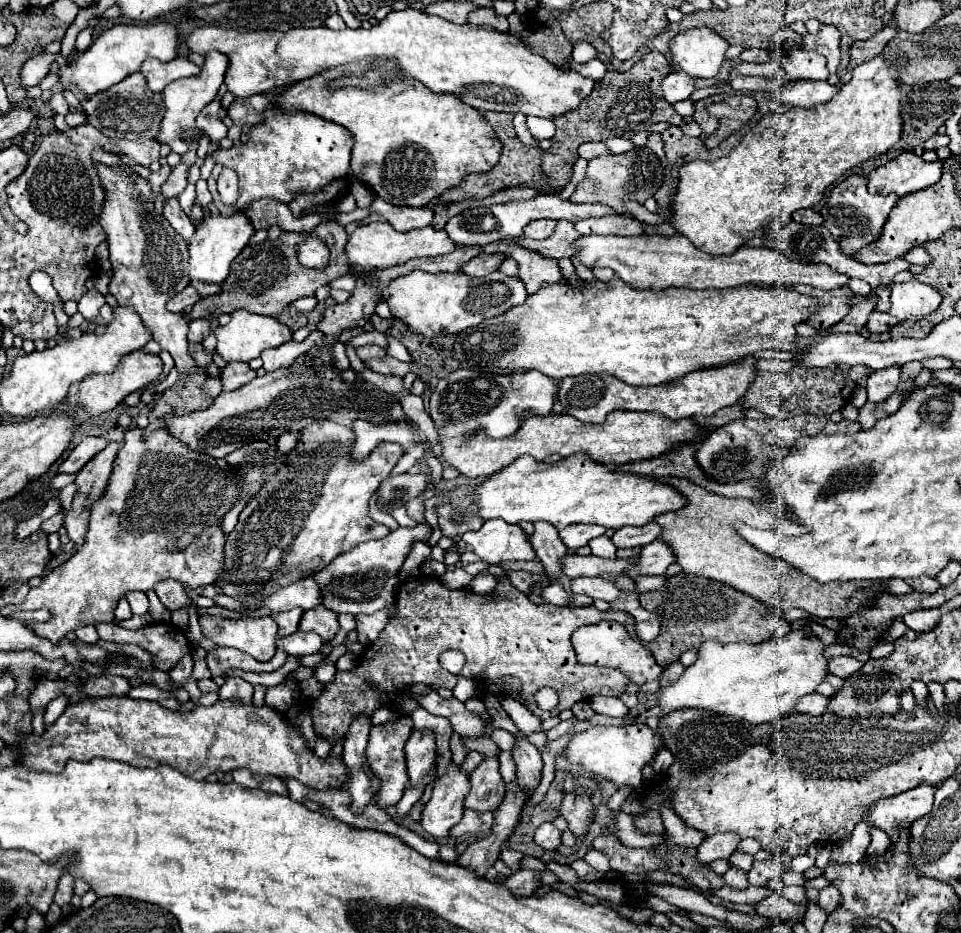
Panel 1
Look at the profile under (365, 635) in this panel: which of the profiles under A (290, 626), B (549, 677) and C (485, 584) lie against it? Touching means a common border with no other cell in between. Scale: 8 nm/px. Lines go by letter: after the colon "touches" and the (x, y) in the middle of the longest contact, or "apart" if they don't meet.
A: apart
B: touches (379, 633)
C: apart

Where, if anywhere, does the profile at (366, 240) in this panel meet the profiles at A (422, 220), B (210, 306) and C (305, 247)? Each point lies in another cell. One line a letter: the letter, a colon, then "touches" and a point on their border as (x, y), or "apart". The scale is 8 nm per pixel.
A: touches (408, 230)
B: touches (346, 252)
C: apart

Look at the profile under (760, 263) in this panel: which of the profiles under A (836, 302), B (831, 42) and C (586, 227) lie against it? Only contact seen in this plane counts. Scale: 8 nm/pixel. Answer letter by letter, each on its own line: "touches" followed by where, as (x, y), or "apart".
A: touches (819, 287)
B: apart
C: touches (612, 234)

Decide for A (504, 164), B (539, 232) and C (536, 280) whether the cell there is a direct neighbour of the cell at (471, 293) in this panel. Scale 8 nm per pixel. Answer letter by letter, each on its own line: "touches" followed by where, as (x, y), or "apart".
A: apart
B: apart
C: touches (523, 284)

